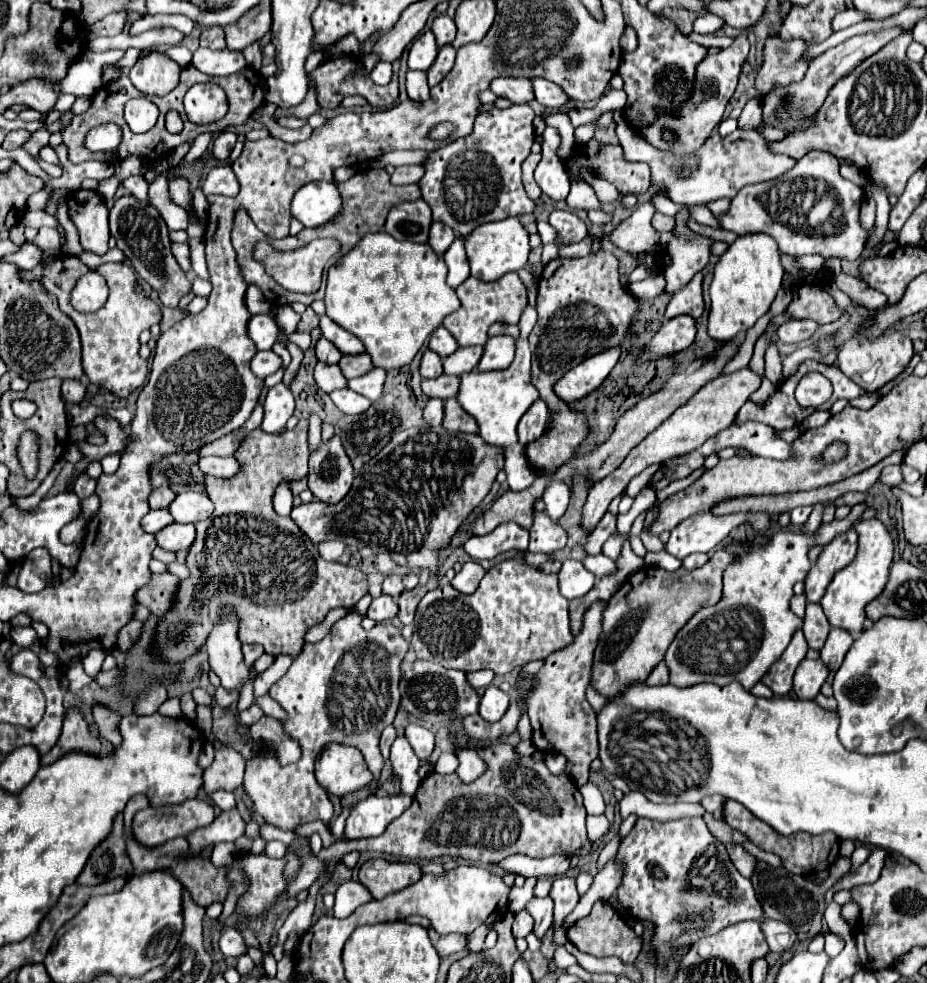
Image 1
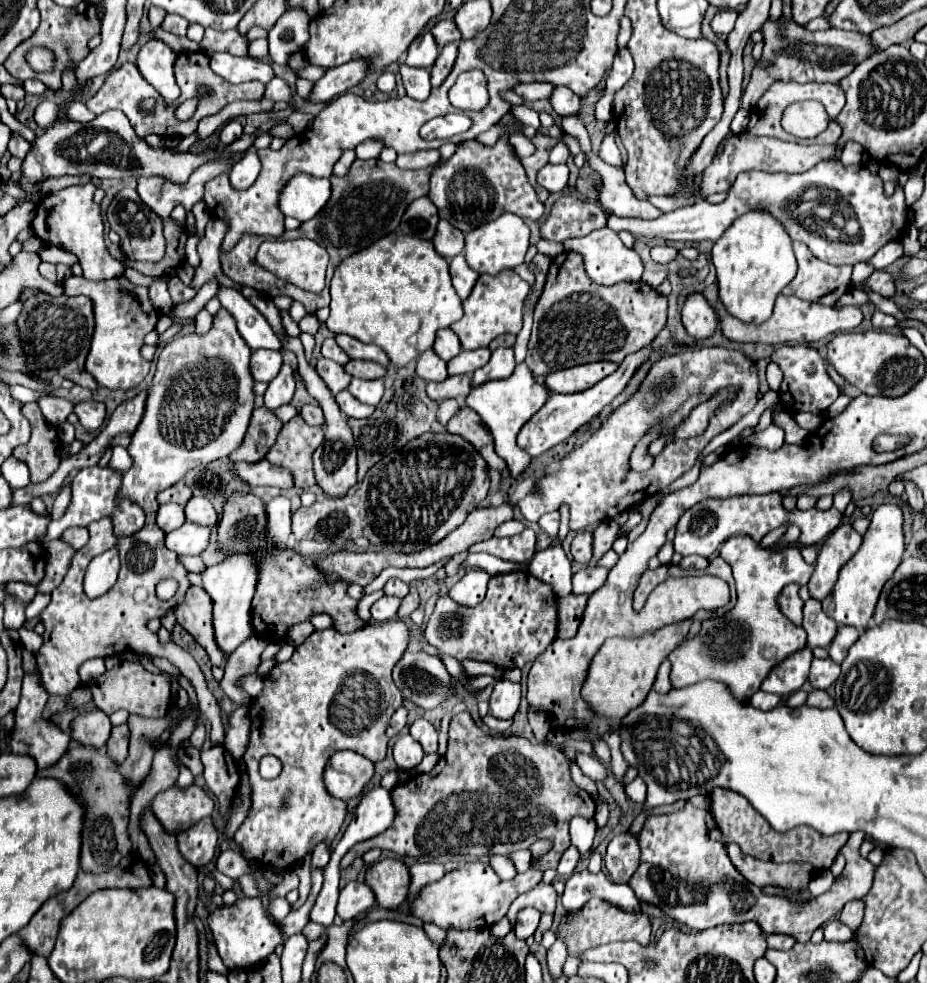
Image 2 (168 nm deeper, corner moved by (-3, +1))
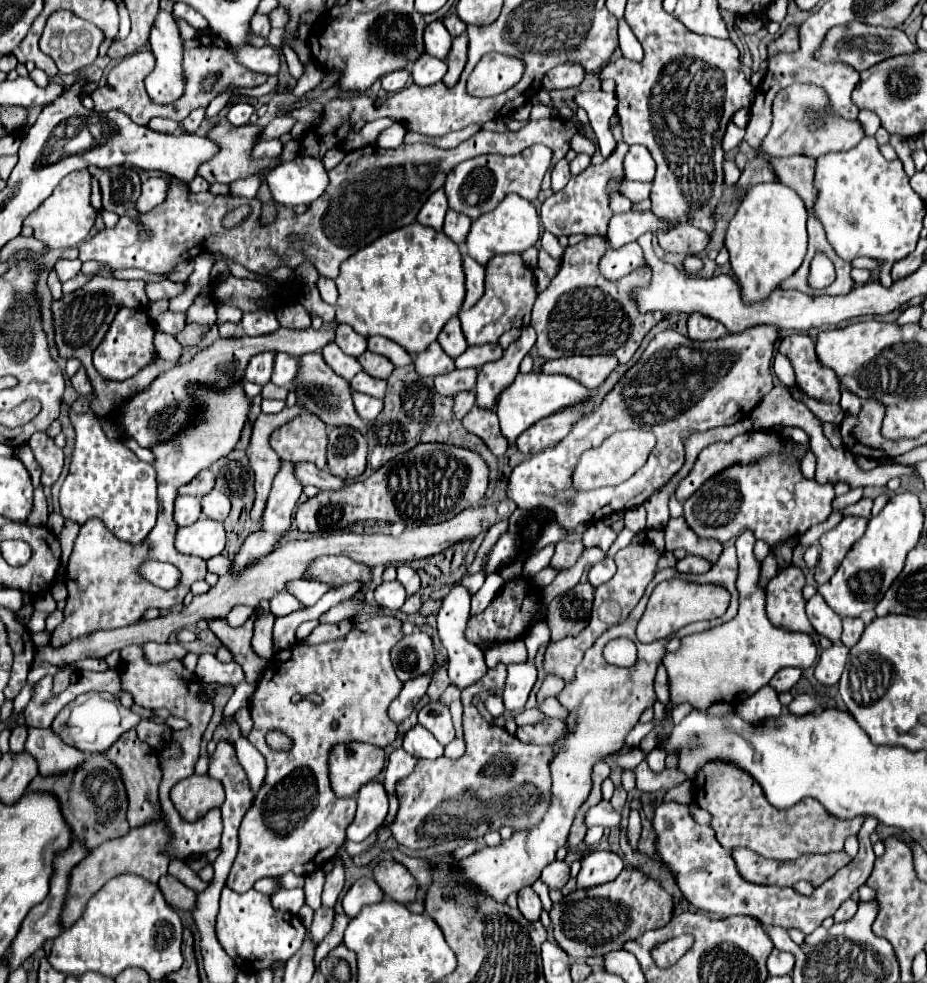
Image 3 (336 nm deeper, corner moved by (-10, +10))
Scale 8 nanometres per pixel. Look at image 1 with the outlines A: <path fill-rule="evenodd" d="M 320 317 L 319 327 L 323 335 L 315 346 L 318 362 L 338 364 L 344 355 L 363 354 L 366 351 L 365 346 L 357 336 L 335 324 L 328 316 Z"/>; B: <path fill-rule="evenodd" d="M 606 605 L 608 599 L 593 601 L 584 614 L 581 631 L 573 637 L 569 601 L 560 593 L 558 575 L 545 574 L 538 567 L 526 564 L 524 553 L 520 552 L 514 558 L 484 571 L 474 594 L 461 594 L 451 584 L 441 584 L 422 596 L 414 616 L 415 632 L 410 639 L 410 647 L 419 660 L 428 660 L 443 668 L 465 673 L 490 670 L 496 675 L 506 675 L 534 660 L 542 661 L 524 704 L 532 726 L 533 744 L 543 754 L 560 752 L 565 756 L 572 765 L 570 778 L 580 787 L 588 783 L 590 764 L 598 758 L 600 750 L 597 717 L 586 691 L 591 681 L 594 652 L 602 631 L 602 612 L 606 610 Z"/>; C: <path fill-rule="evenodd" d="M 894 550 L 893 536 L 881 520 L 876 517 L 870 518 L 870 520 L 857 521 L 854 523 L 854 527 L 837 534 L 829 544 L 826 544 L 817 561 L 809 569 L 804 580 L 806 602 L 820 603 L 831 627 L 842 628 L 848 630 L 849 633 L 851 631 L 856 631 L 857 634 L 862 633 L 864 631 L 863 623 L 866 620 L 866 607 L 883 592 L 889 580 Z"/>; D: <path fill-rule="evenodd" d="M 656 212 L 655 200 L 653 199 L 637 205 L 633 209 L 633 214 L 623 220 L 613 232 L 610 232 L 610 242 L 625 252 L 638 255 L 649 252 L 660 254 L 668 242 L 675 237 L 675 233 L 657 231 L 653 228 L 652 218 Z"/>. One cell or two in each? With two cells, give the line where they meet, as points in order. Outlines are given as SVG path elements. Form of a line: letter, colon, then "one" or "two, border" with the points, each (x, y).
A: two, border (322, 337), (326, 337), (344, 354)
B: two, border (574, 637), (571, 643), (549, 654), (542, 661)
C: two, border (854, 527), (857, 534), (855, 555), (849, 563), (832, 577), (820, 598), (820, 602)
D: one

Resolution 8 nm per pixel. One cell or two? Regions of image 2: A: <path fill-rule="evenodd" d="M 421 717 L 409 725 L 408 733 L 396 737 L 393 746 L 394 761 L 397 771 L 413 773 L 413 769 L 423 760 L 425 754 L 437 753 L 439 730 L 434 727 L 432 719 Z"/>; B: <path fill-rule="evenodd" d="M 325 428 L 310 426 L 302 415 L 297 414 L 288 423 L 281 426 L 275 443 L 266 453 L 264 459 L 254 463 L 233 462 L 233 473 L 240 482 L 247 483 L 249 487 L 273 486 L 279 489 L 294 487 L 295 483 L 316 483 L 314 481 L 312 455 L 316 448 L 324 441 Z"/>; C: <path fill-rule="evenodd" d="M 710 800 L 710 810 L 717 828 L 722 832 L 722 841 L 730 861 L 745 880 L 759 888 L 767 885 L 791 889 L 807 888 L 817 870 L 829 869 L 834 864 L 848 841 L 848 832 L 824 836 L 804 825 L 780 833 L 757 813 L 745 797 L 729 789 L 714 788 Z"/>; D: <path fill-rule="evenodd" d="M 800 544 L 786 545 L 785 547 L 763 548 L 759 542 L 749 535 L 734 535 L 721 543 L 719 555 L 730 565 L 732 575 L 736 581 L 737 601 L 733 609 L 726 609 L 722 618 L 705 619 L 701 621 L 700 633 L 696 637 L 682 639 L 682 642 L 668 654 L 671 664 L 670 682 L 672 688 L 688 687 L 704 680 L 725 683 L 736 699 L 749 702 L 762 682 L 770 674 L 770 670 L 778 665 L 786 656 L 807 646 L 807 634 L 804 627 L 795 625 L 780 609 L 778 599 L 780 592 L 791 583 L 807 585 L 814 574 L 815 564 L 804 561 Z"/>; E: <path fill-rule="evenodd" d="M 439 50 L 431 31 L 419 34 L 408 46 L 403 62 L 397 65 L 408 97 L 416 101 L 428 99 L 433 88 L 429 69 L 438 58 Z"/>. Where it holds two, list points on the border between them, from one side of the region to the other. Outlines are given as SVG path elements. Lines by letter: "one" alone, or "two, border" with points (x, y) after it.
A: two, border (408, 732), (418, 743), (425, 753)
B: two, border (265, 457), (272, 464), (283, 466), (291, 475), (294, 483)
C: two, border (725, 844), (734, 842), (745, 854), (762, 860), (778, 863), (805, 862), (815, 871)
D: one
E: two, border (403, 61), (410, 66), (426, 68), (428, 70)

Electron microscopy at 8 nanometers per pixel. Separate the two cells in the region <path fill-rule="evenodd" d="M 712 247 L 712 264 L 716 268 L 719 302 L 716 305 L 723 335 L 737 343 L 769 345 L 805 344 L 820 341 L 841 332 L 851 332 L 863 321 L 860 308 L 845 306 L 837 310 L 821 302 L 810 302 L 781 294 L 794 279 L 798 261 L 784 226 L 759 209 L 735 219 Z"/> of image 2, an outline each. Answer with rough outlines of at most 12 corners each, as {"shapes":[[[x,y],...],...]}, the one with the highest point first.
{"shapes":[[[759,209],[712,247],[719,302],[761,324],[794,279],[784,226]],[[780,294],[772,316],[743,323],[716,305],[723,335],[737,343],[805,344],[863,321],[837,310]]]}

